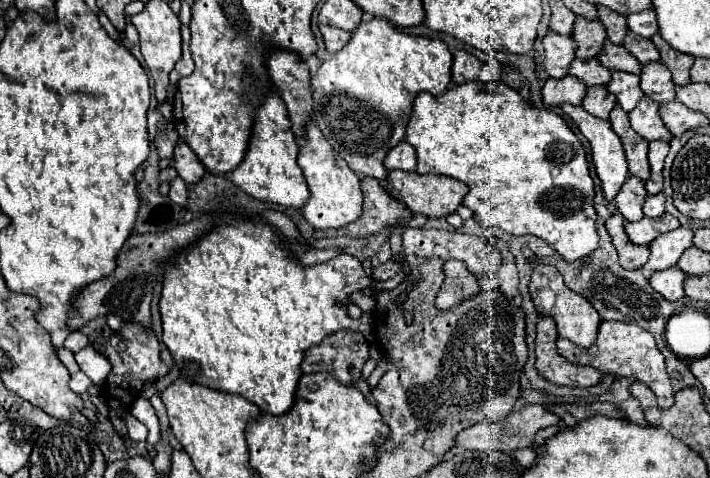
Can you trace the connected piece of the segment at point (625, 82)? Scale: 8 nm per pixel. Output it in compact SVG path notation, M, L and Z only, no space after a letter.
M612 72L612 80L610 84L606 86L610 94L616 96L618 104L622 106L624 112L630 112L638 100L644 96L642 90L640 90L640 84L638 84L638 76L634 74L622 74L622 72Z

